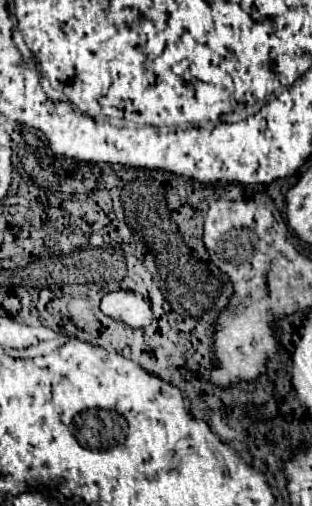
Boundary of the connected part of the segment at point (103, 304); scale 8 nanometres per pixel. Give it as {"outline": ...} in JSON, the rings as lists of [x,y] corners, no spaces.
{"outline":[[[112,291],[106,293],[100,301],[100,309],[104,315],[112,317],[114,321],[122,321],[128,327],[142,329],[152,323],[150,305],[144,301],[142,295],[134,291]]]}

